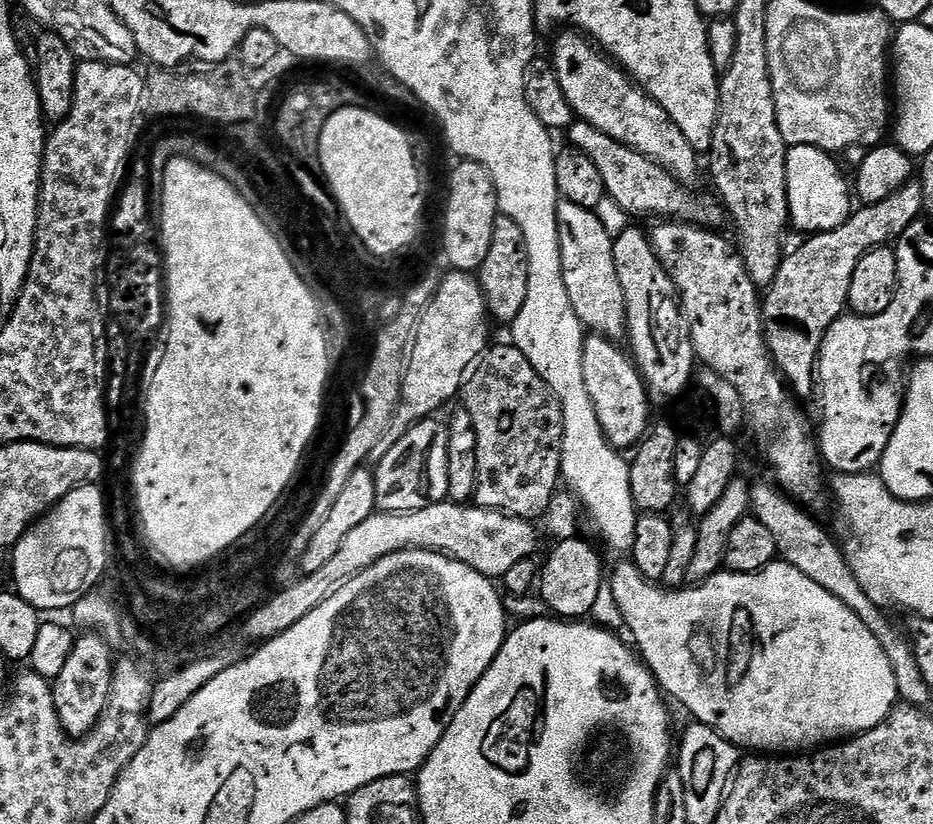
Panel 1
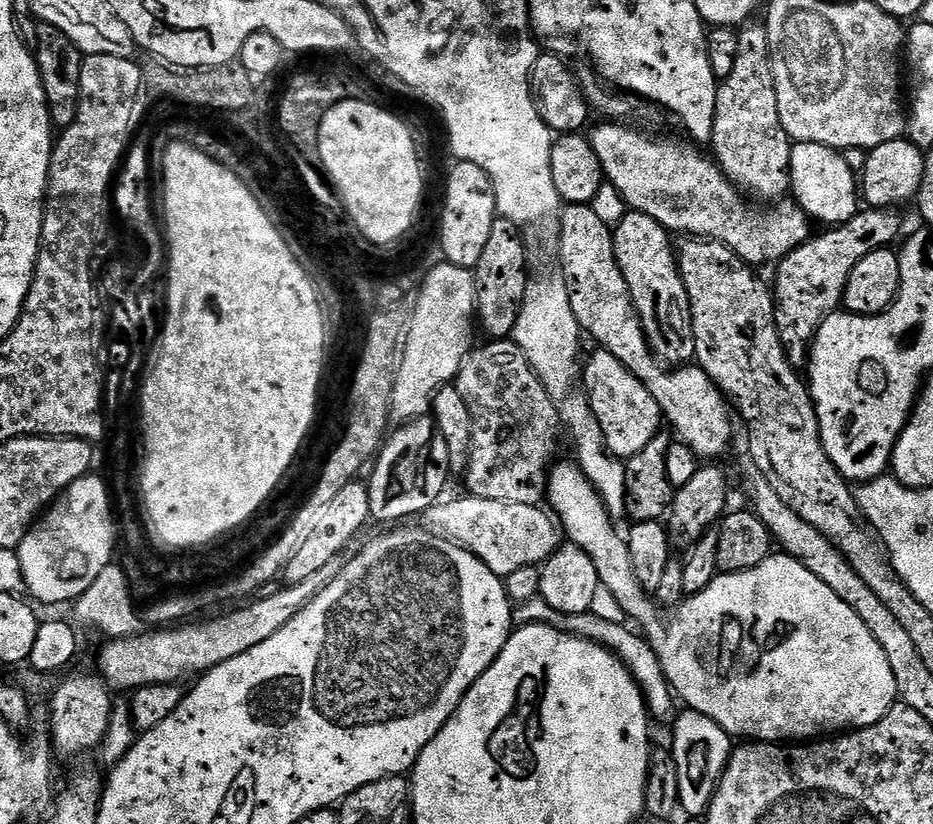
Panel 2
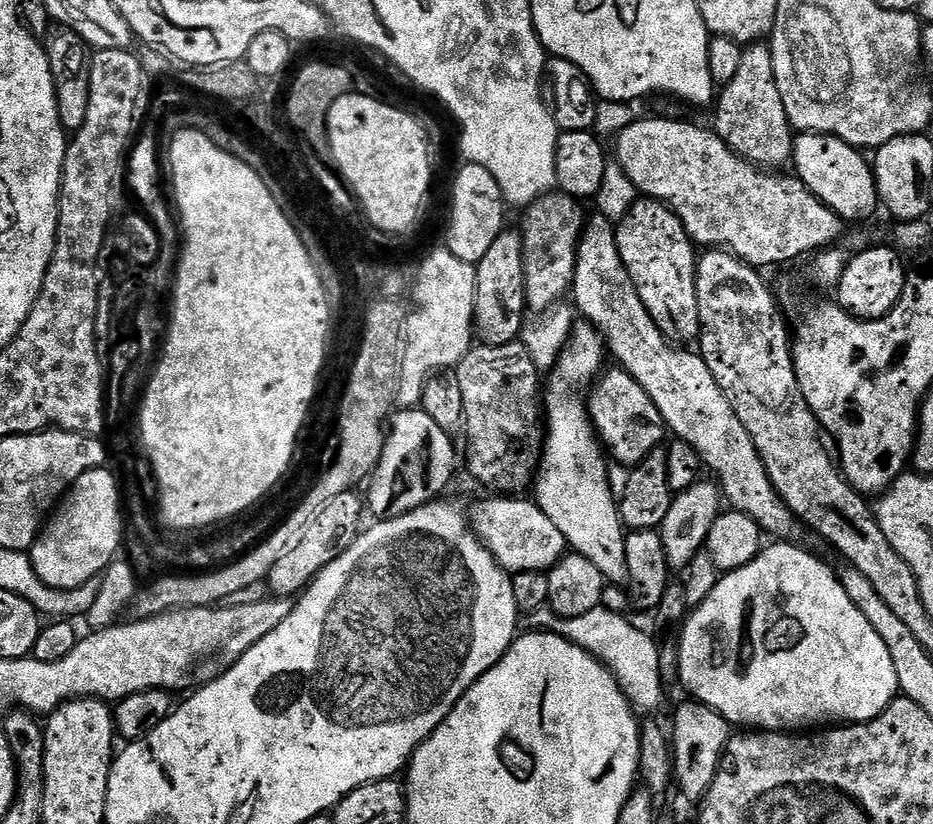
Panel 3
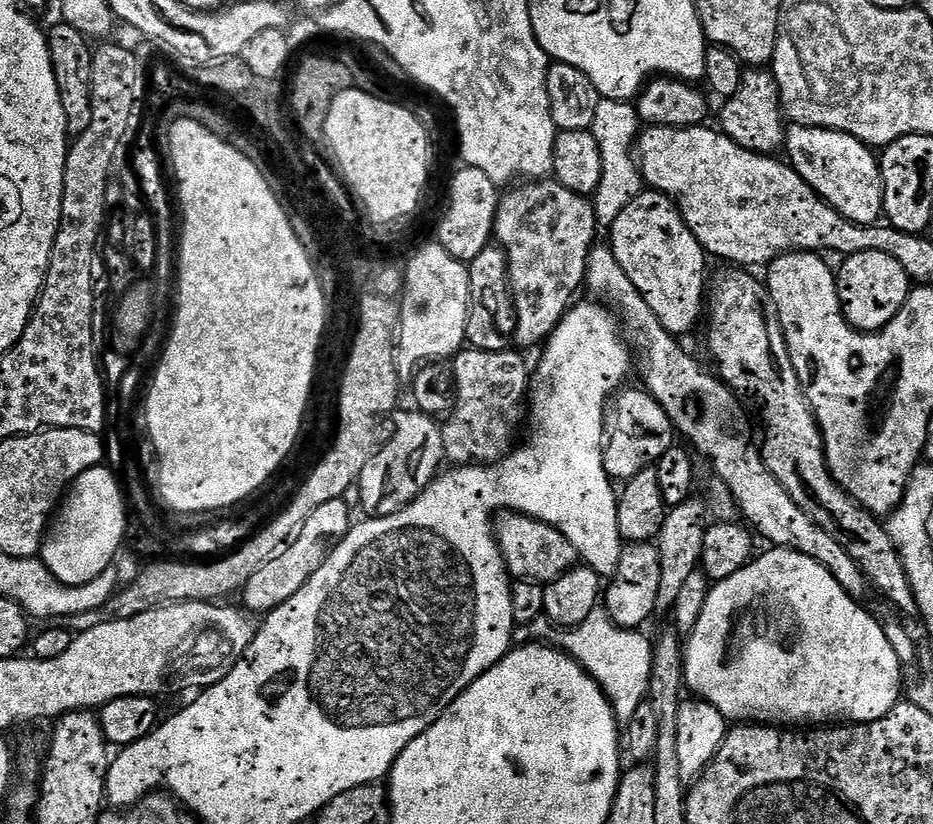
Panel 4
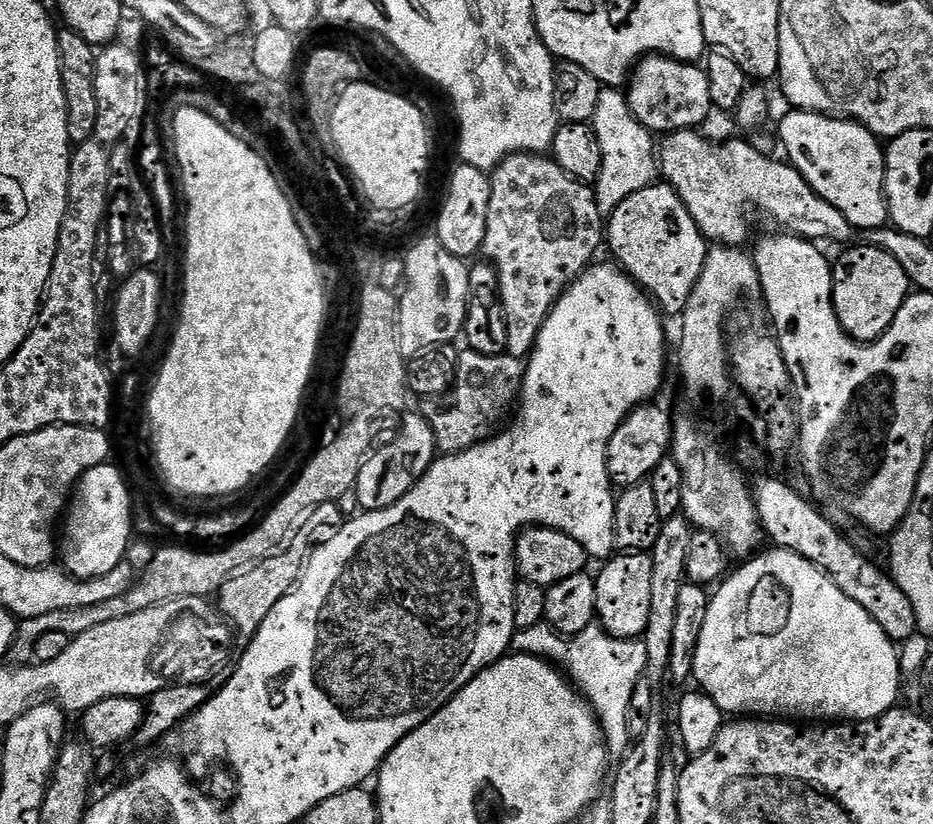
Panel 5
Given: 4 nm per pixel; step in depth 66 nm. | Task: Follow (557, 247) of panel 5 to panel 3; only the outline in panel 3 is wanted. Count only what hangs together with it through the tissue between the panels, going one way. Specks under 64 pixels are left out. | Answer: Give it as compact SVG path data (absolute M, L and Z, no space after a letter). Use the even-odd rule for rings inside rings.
M553 190L523 209L518 231L524 243L524 303L529 313L544 312L569 295L576 269L576 247L586 223L580 208L583 207L571 196Z

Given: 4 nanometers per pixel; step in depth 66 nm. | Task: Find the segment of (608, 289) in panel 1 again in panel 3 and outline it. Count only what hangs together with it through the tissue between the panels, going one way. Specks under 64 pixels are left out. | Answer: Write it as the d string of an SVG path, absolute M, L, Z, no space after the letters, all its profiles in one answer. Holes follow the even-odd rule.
M603 218L595 219L589 219L585 223L584 231L580 233L580 245L576 247L576 269L570 289L571 299L576 299L575 311L579 315L581 312L584 315L581 317L596 327L611 359L613 356L616 359L613 361L624 371L629 372L638 382L638 386L646 390L646 394L650 394L654 406L658 406L662 414L667 431L675 439L690 442L690 446L694 446L694 450L700 456L701 465L707 471L709 468L717 476L715 479L718 481L723 499L727 503L729 500L732 503L729 505L735 511L744 512L750 518L754 518L754 522L758 522L760 531L769 537L780 542L803 541L800 539L806 535L804 525L789 510L784 499L770 482L758 450L746 426L742 426L742 418L738 418L734 406L730 406L730 398L726 398L722 386L718 386L718 382L710 374L710 366L706 366L699 351L685 350L683 347L669 344L667 338L658 330L658 326L654 326L654 318L650 318L646 306L642 306L642 298L638 298L638 290L634 290L634 282L630 282L630 274L618 254L615 227Z

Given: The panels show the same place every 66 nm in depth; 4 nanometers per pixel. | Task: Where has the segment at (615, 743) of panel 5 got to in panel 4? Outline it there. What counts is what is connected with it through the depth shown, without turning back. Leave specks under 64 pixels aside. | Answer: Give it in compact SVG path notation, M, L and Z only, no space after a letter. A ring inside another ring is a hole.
M597 606L590 611L585 621L572 627L553 627L553 632L546 637L551 647L573 656L585 668L604 690L612 703L612 710L616 713L617 721L627 721L638 710L638 706L646 703L646 696L641 691L642 684L636 680L624 680L636 672L636 664L647 665L652 655L653 641L647 640L643 631L634 628L619 628L608 616L608 609ZM617 635L617 636L616 636ZM616 636L616 644L612 641ZM640 688L640 692L639 692Z

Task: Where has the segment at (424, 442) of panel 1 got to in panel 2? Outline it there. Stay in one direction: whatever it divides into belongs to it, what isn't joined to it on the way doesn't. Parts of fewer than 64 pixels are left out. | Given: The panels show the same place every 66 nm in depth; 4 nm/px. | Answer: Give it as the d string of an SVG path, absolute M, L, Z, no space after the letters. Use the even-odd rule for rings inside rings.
M411 420L408 424L397 427L395 431L385 439L371 469L372 480L367 481L372 520L376 522L404 522L407 521L404 520L407 516L419 517L445 495L444 483L450 480L446 438L442 438L435 420Z

